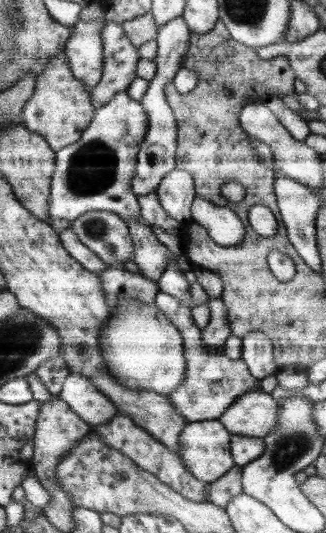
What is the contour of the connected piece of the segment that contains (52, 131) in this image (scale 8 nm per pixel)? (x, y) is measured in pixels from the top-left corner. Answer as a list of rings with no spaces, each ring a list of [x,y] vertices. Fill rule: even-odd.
[[[65,47],[49,59],[49,63],[43,69],[43,75],[36,80],[33,95],[29,97],[23,109],[21,113],[23,125],[33,133],[43,136],[55,153],[81,137],[93,119],[95,107],[85,91],[84,83],[71,73]]]

